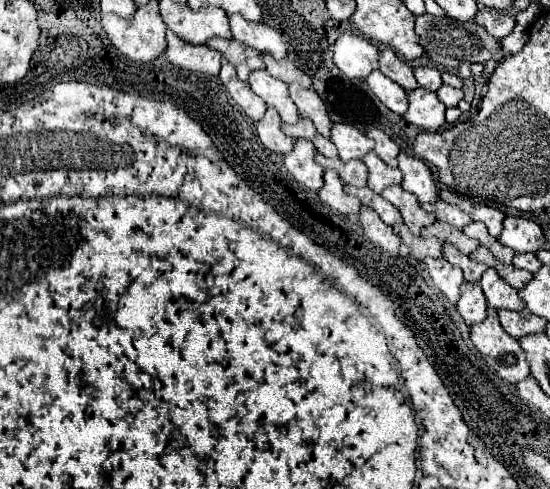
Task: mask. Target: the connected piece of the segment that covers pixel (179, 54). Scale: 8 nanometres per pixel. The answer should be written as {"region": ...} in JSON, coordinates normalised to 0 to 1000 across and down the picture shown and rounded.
{"region":[[[304,61],[304,90],[307,94],[300,119],[322,139],[398,155],[402,110],[395,102],[384,102],[380,94],[347,94],[333,86],[325,74],[318,74],[311,61]]]}

